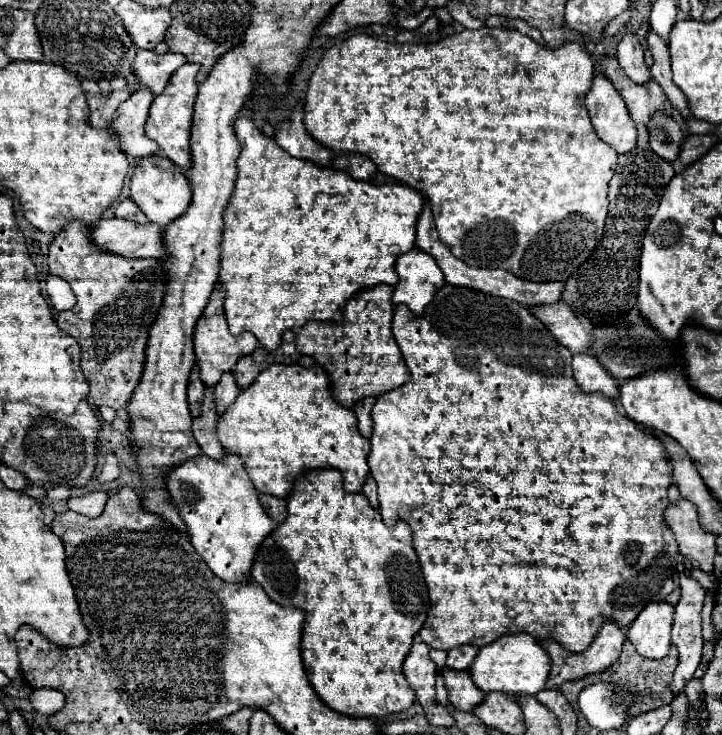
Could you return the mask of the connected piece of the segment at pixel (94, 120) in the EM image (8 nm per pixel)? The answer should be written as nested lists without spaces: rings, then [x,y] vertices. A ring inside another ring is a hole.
[[[82,81],[82,89],[88,95],[90,105],[90,125],[94,127],[108,127],[108,119],[112,119],[116,107],[130,97],[130,91],[112,91],[110,97],[100,99],[100,89],[94,81]]]

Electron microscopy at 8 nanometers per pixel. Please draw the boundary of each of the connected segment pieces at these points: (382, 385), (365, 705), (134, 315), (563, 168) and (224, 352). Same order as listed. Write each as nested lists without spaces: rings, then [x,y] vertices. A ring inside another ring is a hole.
[[[374,285],[358,291],[346,305],[340,323],[310,321],[296,337],[296,349],[318,361],[330,375],[332,393],[344,405],[352,407],[364,397],[378,397],[406,383],[408,367],[400,355],[398,343],[392,335],[392,287]]]
[[[324,469],[324,471],[310,471],[300,475],[300,479],[296,479],[292,495],[288,495],[288,515],[284,519],[284,523],[280,523],[258,547],[256,551],[256,559],[252,563],[250,575],[256,583],[262,585],[262,589],[268,593],[270,599],[274,599],[278,605],[290,605],[290,607],[298,607],[306,613],[306,623],[304,623],[304,635],[302,635],[302,661],[304,661],[304,669],[308,673],[308,679],[312,683],[312,687],[316,689],[318,697],[328,703],[330,709],[342,713],[342,715],[350,715],[350,717],[386,717],[390,713],[398,713],[408,709],[414,703],[414,691],[410,689],[408,681],[402,675],[402,661],[408,655],[410,647],[412,647],[412,639],[414,635],[422,629],[426,615],[430,611],[430,599],[428,599],[428,589],[420,571],[420,563],[418,563],[418,555],[412,547],[412,539],[410,539],[410,527],[404,521],[396,521],[392,527],[384,525],[384,519],[380,515],[380,511],[376,507],[370,505],[368,497],[362,493],[348,493],[344,491],[344,483],[342,483],[342,475],[336,469]]]
[[[70,221],[64,229],[54,237],[48,253],[48,271],[66,279],[76,295],[76,305],[68,311],[58,313],[56,323],[72,335],[82,347],[82,373],[88,379],[90,395],[88,403],[92,407],[112,407],[122,409],[128,405],[134,389],[140,383],[146,363],[146,345],[148,331],[156,321],[156,315],[162,307],[166,293],[166,271],[164,263],[158,259],[124,259],[120,255],[112,255],[96,247],[90,237],[92,227],[82,221]]]
[[[464,29],[458,35],[448,35],[434,43],[390,43],[358,33],[348,37],[340,45],[330,47],[322,55],[308,83],[304,123],[314,139],[330,147],[332,151],[362,153],[370,157],[376,163],[378,171],[382,171],[384,175],[390,175],[424,193],[430,201],[440,241],[448,245],[450,251],[464,263],[484,269],[506,269],[520,279],[536,283],[566,281],[568,275],[572,275],[572,271],[576,271],[576,267],[580,267],[580,263],[584,263],[584,259],[592,255],[592,251],[600,243],[600,237],[604,235],[608,217],[608,183],[618,163],[618,153],[596,135],[588,111],[582,103],[592,79],[594,63],[578,43],[566,43],[558,49],[548,49],[516,29]]]
[[[216,283],[216,289],[212,291],[208,305],[202,311],[202,315],[200,315],[200,319],[198,319],[196,327],[194,327],[194,353],[196,353],[196,363],[200,367],[200,379],[206,385],[216,385],[220,381],[222,373],[234,371],[236,361],[242,355],[248,355],[248,353],[252,353],[258,347],[258,339],[254,335],[250,335],[248,331],[246,333],[240,333],[240,335],[232,335],[228,331],[226,317],[224,317],[224,297],[226,297],[224,287],[220,283]]]

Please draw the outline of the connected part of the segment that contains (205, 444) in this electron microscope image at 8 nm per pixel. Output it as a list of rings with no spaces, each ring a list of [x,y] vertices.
[[[206,387],[204,401],[202,401],[202,413],[200,417],[194,419],[192,433],[208,457],[220,459],[224,455],[224,447],[220,447],[220,439],[216,435],[216,423],[218,423],[218,415],[214,407],[214,387]]]

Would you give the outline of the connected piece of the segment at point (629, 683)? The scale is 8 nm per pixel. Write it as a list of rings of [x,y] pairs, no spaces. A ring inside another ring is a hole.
[[[624,641],[620,659],[618,659],[610,669],[606,669],[604,673],[598,673],[598,675],[588,675],[588,677],[584,677],[584,679],[574,679],[572,683],[564,683],[564,687],[560,687],[560,691],[562,691],[564,697],[570,701],[570,705],[576,709],[576,697],[578,697],[578,693],[580,693],[582,687],[592,685],[592,683],[596,683],[596,681],[612,681],[612,679],[614,679],[616,683],[620,683],[620,685],[624,685],[624,687],[628,687],[628,689],[634,689],[634,691],[640,695],[638,701],[632,705],[632,715],[638,715],[638,713],[642,713],[642,711],[650,711],[650,709],[662,707],[662,705],[666,705],[666,703],[672,701],[674,695],[672,695],[670,683],[672,683],[672,673],[674,673],[674,669],[676,669],[676,663],[678,663],[678,651],[676,651],[674,645],[670,647],[670,653],[668,653],[664,659],[652,661],[652,659],[640,657],[640,655],[636,653],[636,649],[634,649],[628,641]]]

